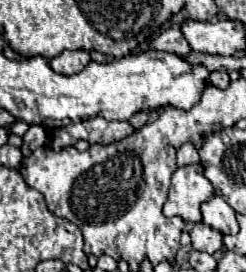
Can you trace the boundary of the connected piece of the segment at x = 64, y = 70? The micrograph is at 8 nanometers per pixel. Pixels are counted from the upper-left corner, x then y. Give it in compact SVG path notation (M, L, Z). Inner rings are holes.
M64 50L56 58L50 60L50 66L58 74L78 74L90 62L90 54L86 50Z

